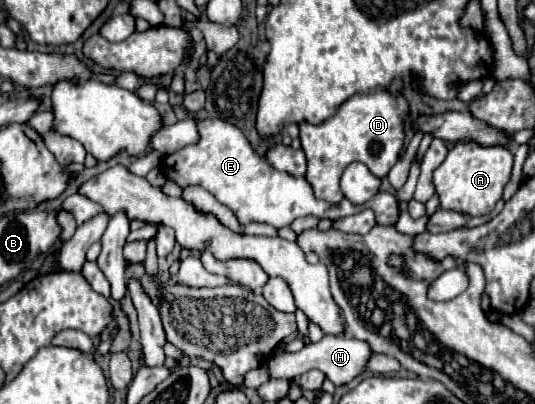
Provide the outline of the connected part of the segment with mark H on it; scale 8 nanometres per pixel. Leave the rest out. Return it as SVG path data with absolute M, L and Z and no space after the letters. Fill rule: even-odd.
M323 335L323 339L319 343L311 343L297 353L283 353L283 351L275 353L269 359L269 369L271 369L273 379L277 379L277 377L295 379L295 377L307 373L309 369L321 369L335 385L347 385L349 381L353 381L357 375L361 375L365 371L371 355L373 355L373 351L371 351L367 341L359 341L353 337Z

